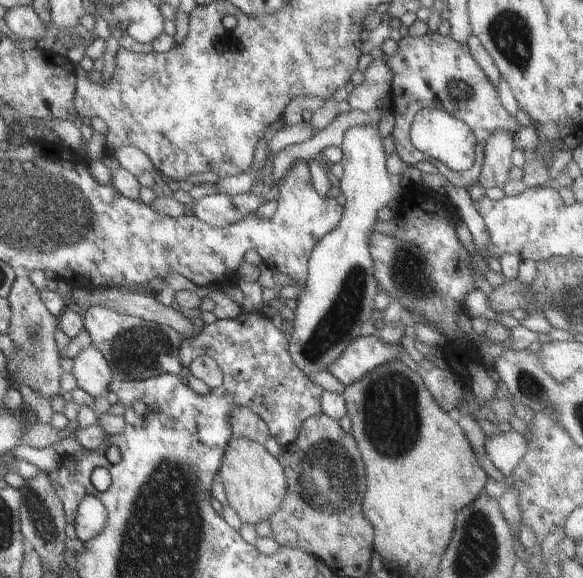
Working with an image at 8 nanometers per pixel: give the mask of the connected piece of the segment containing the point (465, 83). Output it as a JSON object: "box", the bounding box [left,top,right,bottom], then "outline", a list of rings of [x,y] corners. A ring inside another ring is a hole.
{"box":[384,31,521,187],"outline":[[[427,31],[422,36],[401,37],[398,51],[390,57],[384,57],[384,63],[390,71],[391,94],[390,112],[394,118],[394,125],[389,135],[396,153],[396,157],[406,165],[412,166],[418,161],[427,161],[437,168],[438,173],[456,187],[467,187],[476,183],[483,160],[485,141],[494,131],[510,131],[514,134],[521,129],[514,115],[510,115],[500,103],[497,89],[476,62],[470,57],[466,45],[456,43],[449,35],[442,36],[438,32]],[[434,108],[445,111],[448,115],[459,119],[470,128],[475,137],[475,155],[472,165],[465,170],[452,171],[444,167],[439,161],[420,153],[408,141],[410,121],[416,109]]]}

